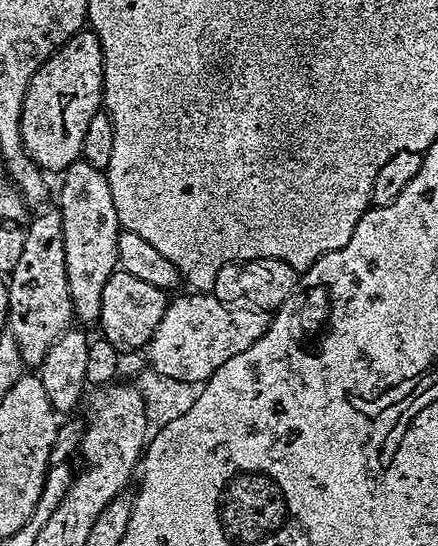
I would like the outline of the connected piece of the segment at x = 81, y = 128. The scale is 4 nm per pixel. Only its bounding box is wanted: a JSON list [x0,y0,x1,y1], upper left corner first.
[21,30,103,173]

